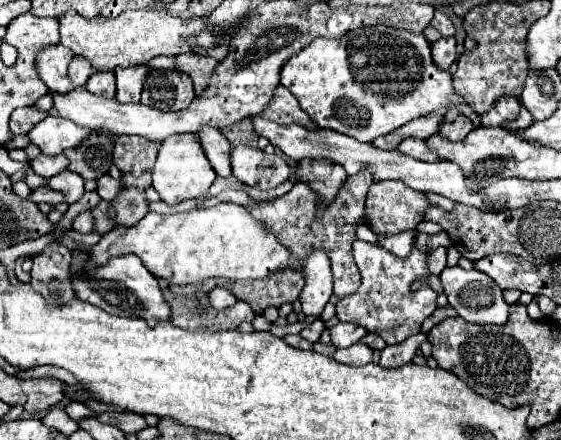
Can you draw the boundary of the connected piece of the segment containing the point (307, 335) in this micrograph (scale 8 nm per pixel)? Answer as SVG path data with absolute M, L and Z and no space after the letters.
M315 320L315 322L307 324L307 326L301 330L301 336L303 336L305 340L309 340L309 342L317 342L319 336L321 336L321 332L323 332L323 328L325 328L325 322L323 322L323 320Z

